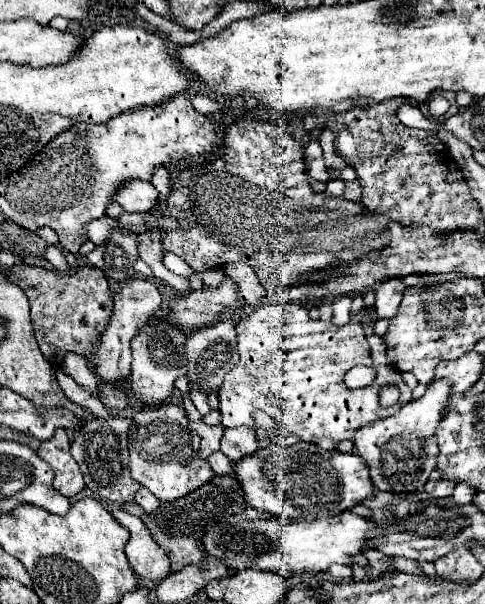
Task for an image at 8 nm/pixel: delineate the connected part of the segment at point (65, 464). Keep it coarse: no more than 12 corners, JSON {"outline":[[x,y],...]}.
{"outline":[[59,428],[37,454],[55,472],[53,488],[73,498],[85,488],[67,432]]}

